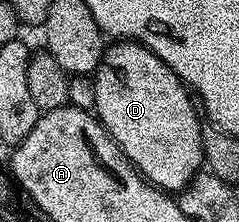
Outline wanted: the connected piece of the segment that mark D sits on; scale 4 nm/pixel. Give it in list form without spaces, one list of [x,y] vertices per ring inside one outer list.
[[[133,40],[111,42],[103,49],[103,57],[93,73],[95,81],[94,115],[103,128],[114,138],[131,165],[157,188],[168,194],[178,194],[204,167],[203,130],[196,101],[183,79],[157,54]]]

